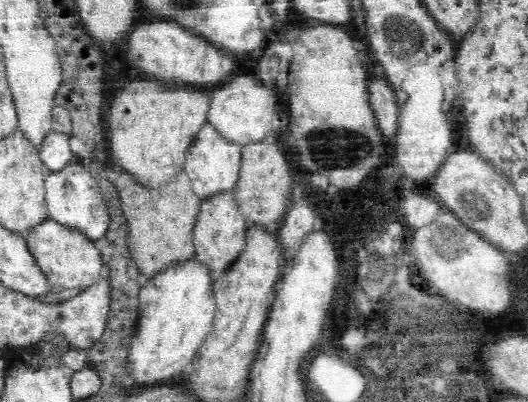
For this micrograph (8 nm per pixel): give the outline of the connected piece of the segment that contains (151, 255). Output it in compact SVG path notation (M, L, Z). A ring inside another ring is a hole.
M121 170L114 185L118 189L127 222L127 247L130 258L138 267L144 281L154 279L154 276L162 274L172 264L197 258L193 235L202 200L193 193L185 171L180 172L161 190L146 190L145 186L135 182L125 170Z

